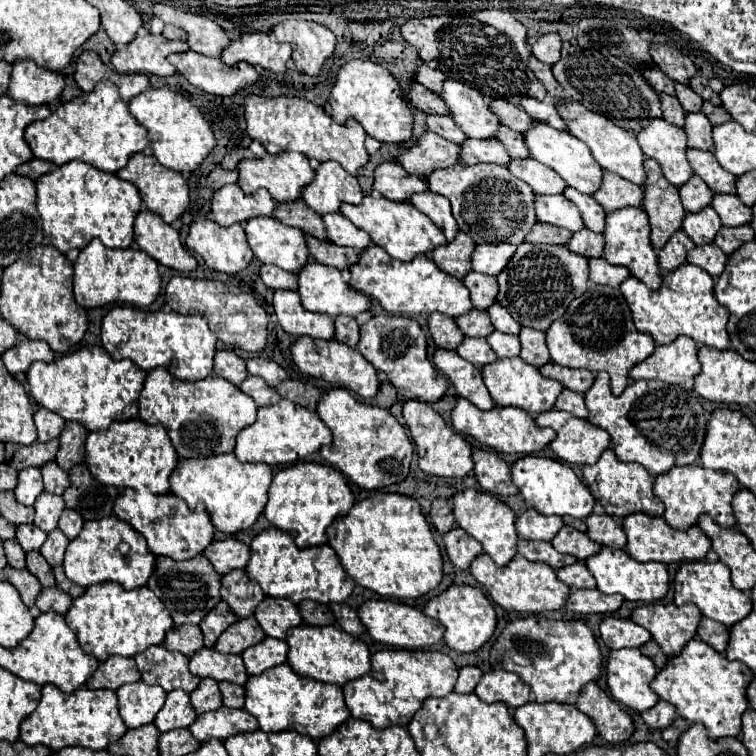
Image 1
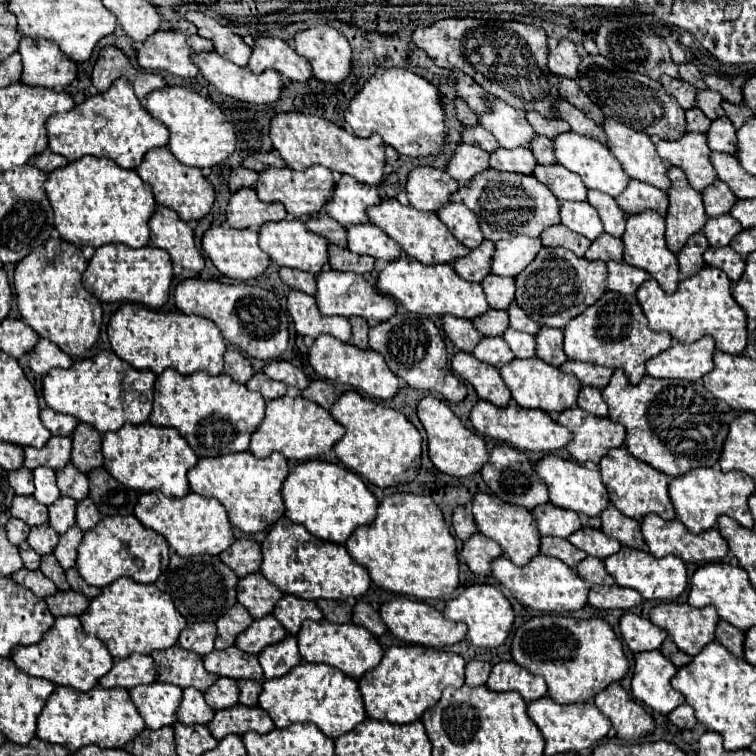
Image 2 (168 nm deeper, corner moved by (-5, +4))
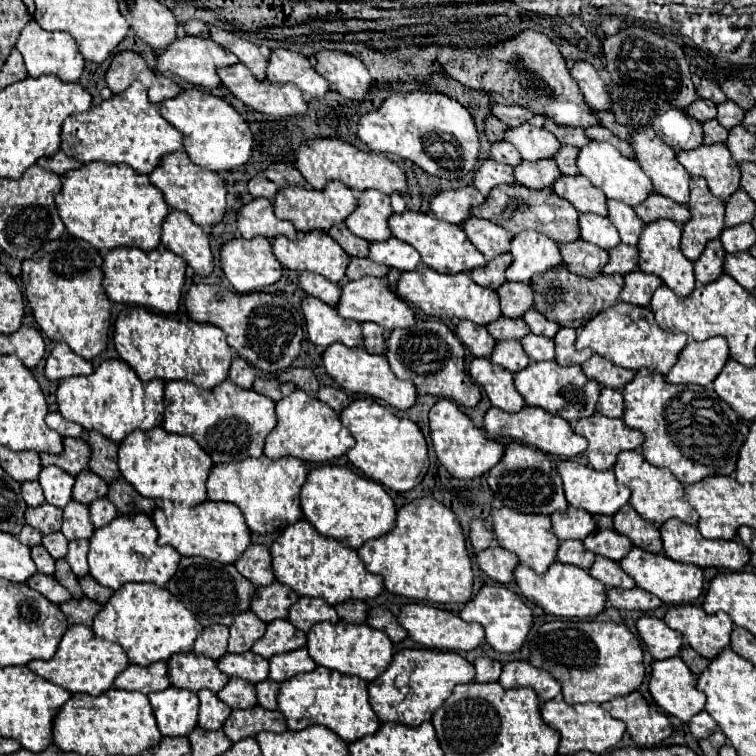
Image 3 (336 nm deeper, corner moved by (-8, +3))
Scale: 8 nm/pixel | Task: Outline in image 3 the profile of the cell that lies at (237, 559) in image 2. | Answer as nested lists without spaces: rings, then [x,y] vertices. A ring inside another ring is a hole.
[[[252,544],[234,566],[248,580],[252,580],[254,586],[268,586],[276,580],[276,576],[272,572],[272,556],[266,546]]]

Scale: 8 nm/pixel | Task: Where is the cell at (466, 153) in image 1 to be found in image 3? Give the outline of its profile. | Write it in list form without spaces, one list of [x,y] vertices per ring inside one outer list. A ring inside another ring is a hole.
[[[524,160],[514,168],[514,176],[518,184],[532,190],[540,190],[540,188],[552,188],[554,180],[560,178],[562,172],[554,160],[536,160],[536,162]]]

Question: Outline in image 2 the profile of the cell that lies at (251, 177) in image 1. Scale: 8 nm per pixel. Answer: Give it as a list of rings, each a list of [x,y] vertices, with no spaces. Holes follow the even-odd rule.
[[[265,167],[265,171],[259,171],[259,179],[255,185],[255,193],[261,201],[273,203],[281,201],[287,209],[297,219],[305,219],[313,213],[317,213],[329,199],[329,193],[335,185],[335,175],[327,167],[307,167],[305,171],[293,171],[289,167]]]

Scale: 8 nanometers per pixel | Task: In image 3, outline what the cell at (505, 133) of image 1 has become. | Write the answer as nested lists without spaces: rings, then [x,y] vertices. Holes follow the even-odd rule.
[[[562,146],[560,152],[554,156],[558,168],[566,174],[566,176],[576,176],[578,168],[576,168],[576,152],[580,152],[574,146]]]

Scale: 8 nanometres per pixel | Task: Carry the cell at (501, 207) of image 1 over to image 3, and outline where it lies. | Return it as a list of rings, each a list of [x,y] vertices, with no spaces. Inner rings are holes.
[[[520,184],[498,186],[486,198],[486,206],[492,206],[492,204],[494,204],[494,208],[506,208],[500,214],[494,214],[492,222],[510,230],[512,234],[520,234],[524,230],[538,230],[538,232],[548,234],[558,244],[580,240],[580,226],[578,226],[578,216],[580,214],[578,214],[578,210],[570,202],[566,202],[564,198],[556,196],[550,188],[534,192],[534,190],[522,188]]]

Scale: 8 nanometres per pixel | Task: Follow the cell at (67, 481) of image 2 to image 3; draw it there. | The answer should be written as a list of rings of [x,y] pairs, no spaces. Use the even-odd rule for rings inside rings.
[[[86,470],[80,476],[76,476],[76,484],[72,490],[74,500],[82,502],[82,504],[90,504],[96,498],[104,498],[108,494],[108,482],[102,480],[100,476],[96,476],[94,472]]]

